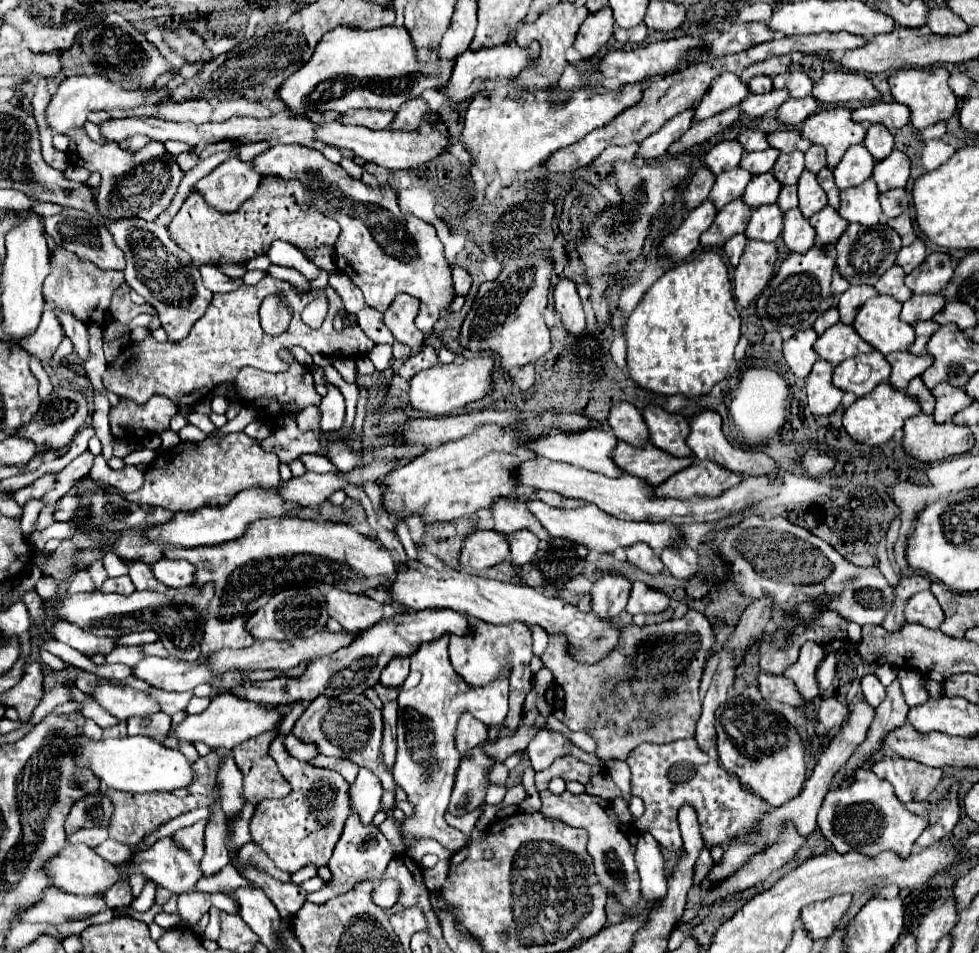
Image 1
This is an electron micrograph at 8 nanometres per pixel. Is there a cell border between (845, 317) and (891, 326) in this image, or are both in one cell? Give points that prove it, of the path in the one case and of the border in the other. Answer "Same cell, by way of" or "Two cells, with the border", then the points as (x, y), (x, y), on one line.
Two cells, with the border (852, 324), (862, 305), (865, 305), (868, 299), (874, 298), (879, 294)

